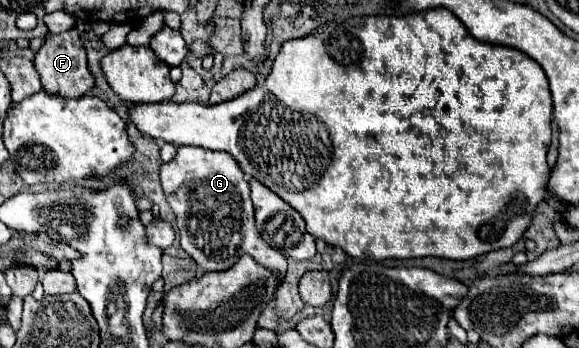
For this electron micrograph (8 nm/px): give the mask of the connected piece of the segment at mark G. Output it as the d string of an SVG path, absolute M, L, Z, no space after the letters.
M181 146L175 160L161 166L165 196L177 216L181 248L197 262L203 272L231 268L243 254L253 256L259 264L285 272L287 260L271 248L257 232L249 184L235 158L227 152Z

